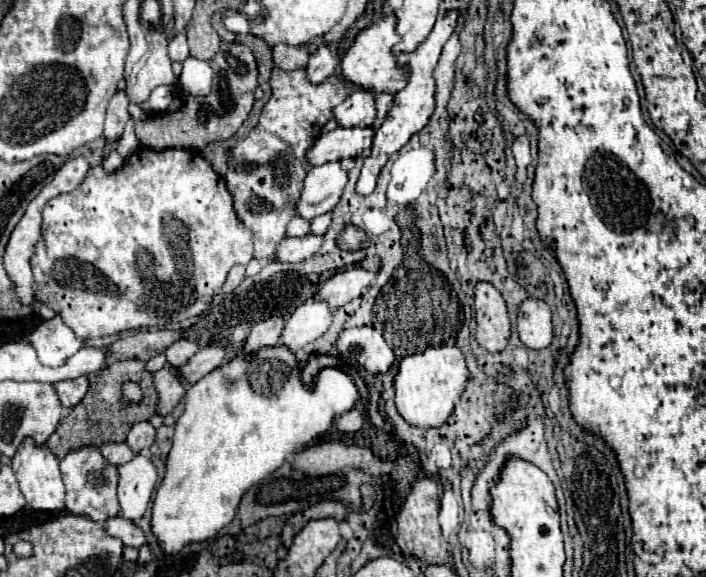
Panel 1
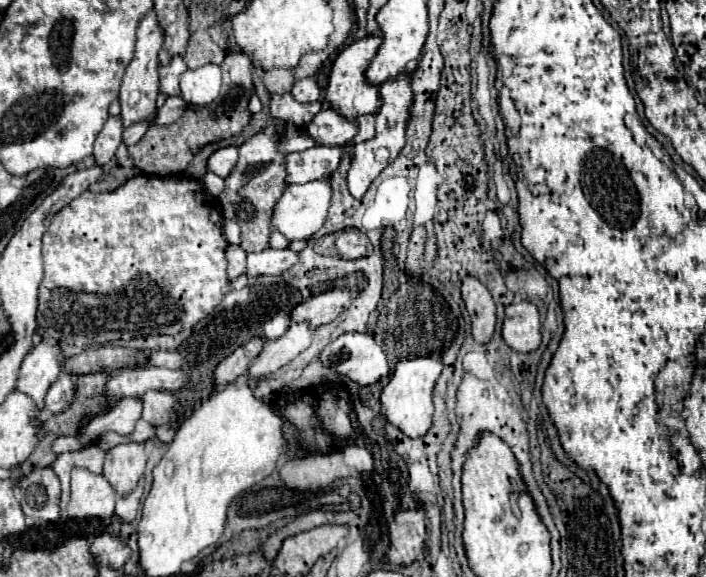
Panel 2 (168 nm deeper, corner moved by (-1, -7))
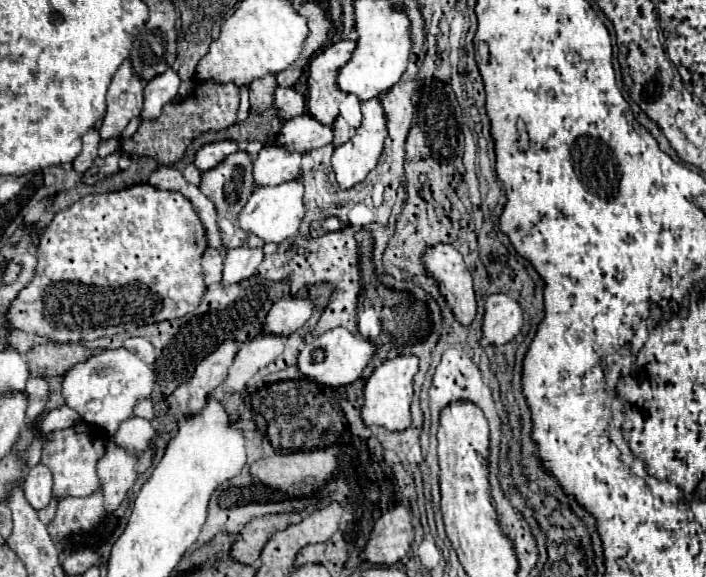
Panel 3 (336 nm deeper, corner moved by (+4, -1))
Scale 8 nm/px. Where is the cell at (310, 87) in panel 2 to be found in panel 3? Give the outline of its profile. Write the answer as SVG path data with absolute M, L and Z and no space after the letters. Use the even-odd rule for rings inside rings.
M278 87L274 91L274 107L280 119L294 119L294 115L304 113L304 97L292 87Z

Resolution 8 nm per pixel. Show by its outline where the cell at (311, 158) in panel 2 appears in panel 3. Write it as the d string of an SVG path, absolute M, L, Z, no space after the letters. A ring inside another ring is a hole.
M266 145L254 159L254 185L280 185L300 177L300 153L288 153L282 147Z

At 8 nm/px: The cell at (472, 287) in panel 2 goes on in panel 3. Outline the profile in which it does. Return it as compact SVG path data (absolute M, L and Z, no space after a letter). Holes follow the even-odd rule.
M436 243L426 249L422 261L426 273L436 279L454 317L462 325L470 325L476 315L476 297L472 289L472 275L464 265L462 255L448 243Z

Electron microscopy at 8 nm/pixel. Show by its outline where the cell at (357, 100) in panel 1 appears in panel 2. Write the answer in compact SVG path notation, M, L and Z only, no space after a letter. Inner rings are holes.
M323 109L315 119L301 129L301 133L313 137L319 145L345 145L357 135L355 119L347 119L335 109Z

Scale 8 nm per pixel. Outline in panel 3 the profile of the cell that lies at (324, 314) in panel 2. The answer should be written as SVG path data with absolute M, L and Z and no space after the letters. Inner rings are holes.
M282 297L272 305L270 313L266 315L262 331L268 335L290 335L300 329L312 317L312 313L312 301Z

